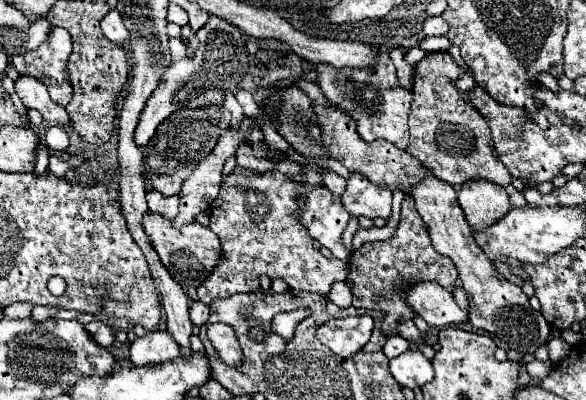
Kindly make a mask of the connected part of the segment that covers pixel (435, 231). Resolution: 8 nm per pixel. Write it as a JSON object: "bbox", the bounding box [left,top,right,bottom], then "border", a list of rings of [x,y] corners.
{"bbox":[410,172,550,354],"border":[[[428,172],[428,176],[422,182],[418,182],[410,190],[410,194],[416,200],[418,214],[428,226],[436,252],[452,258],[452,262],[458,268],[462,288],[466,290],[468,298],[472,298],[472,326],[486,330],[492,336],[500,334],[500,340],[506,342],[510,350],[516,350],[522,354],[534,354],[540,344],[548,342],[550,324],[544,320],[540,312],[532,310],[532,306],[528,304],[528,296],[520,290],[520,286],[510,284],[506,278],[502,278],[496,272],[494,264],[488,260],[482,248],[474,242],[470,226],[458,204],[456,190],[448,182],[442,182],[432,172]]]}

